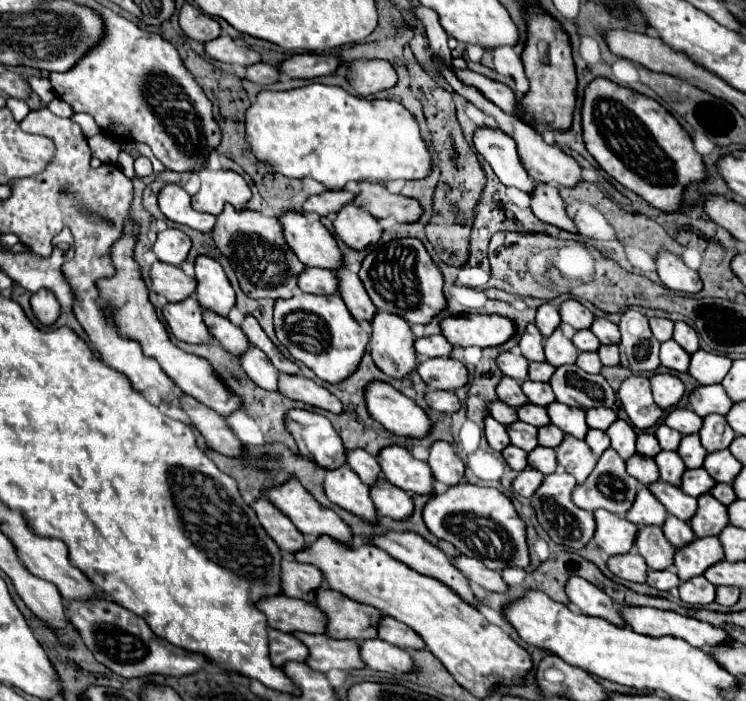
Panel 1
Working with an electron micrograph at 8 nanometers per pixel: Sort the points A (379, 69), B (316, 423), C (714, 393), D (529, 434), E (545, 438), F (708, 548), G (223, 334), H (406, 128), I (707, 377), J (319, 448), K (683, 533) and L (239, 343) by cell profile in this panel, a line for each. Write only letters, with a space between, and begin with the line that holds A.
A
B J
C
D
E
F
G L
H
I
K

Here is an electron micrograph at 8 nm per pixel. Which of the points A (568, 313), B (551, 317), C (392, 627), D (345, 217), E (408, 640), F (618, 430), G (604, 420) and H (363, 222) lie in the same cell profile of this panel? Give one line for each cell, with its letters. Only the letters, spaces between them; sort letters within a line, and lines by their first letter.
A
B
C E
D H
F
G

